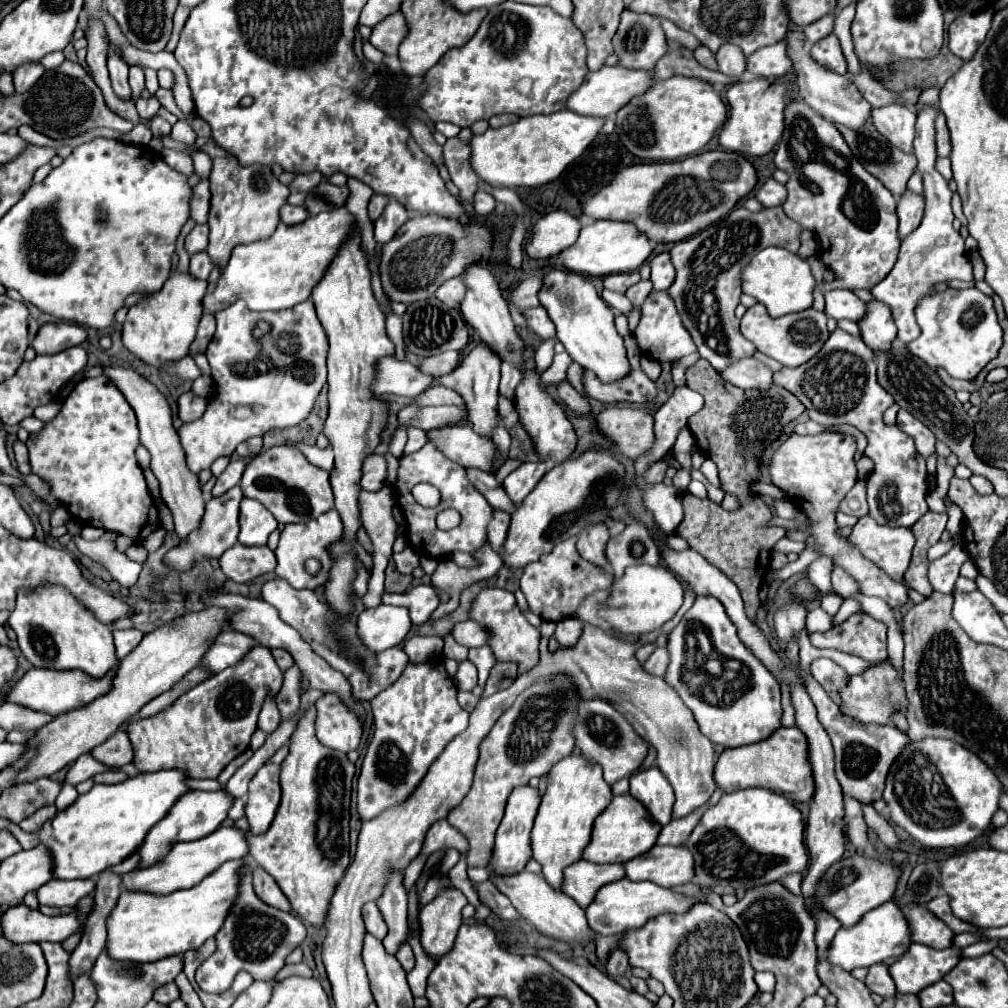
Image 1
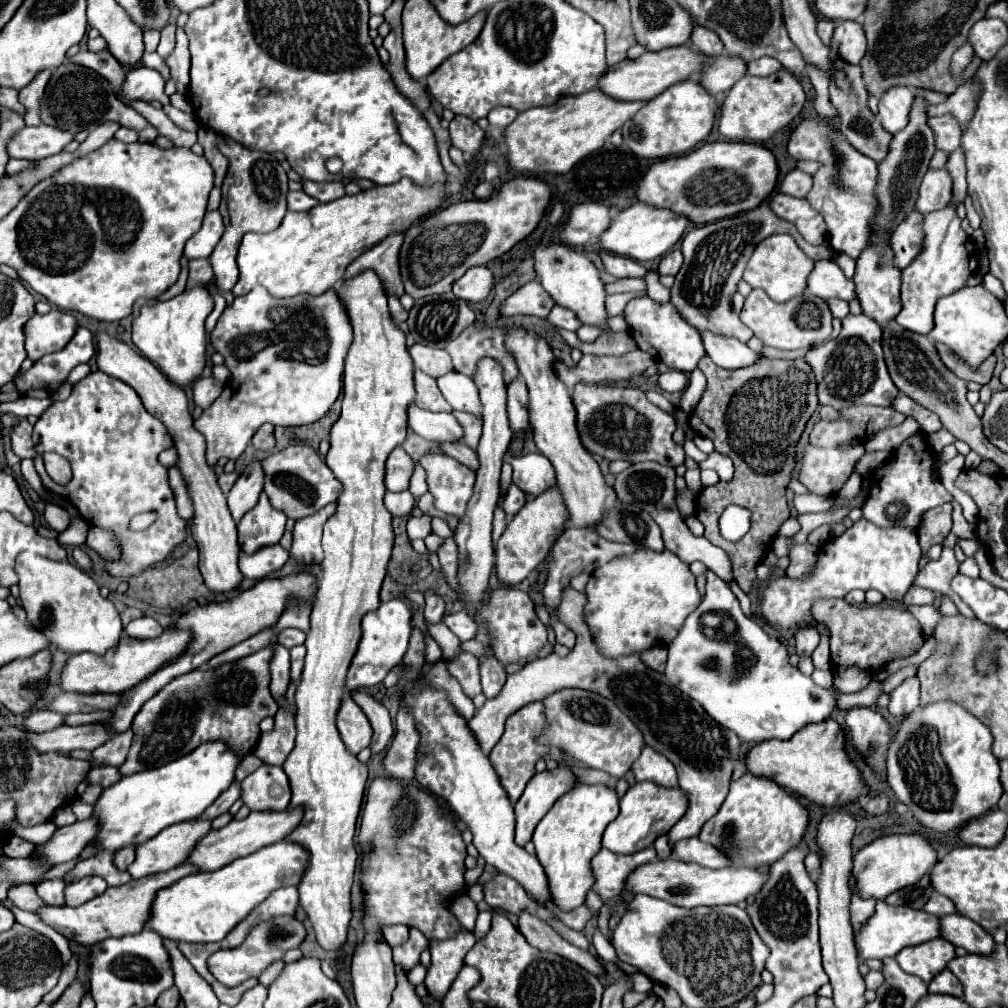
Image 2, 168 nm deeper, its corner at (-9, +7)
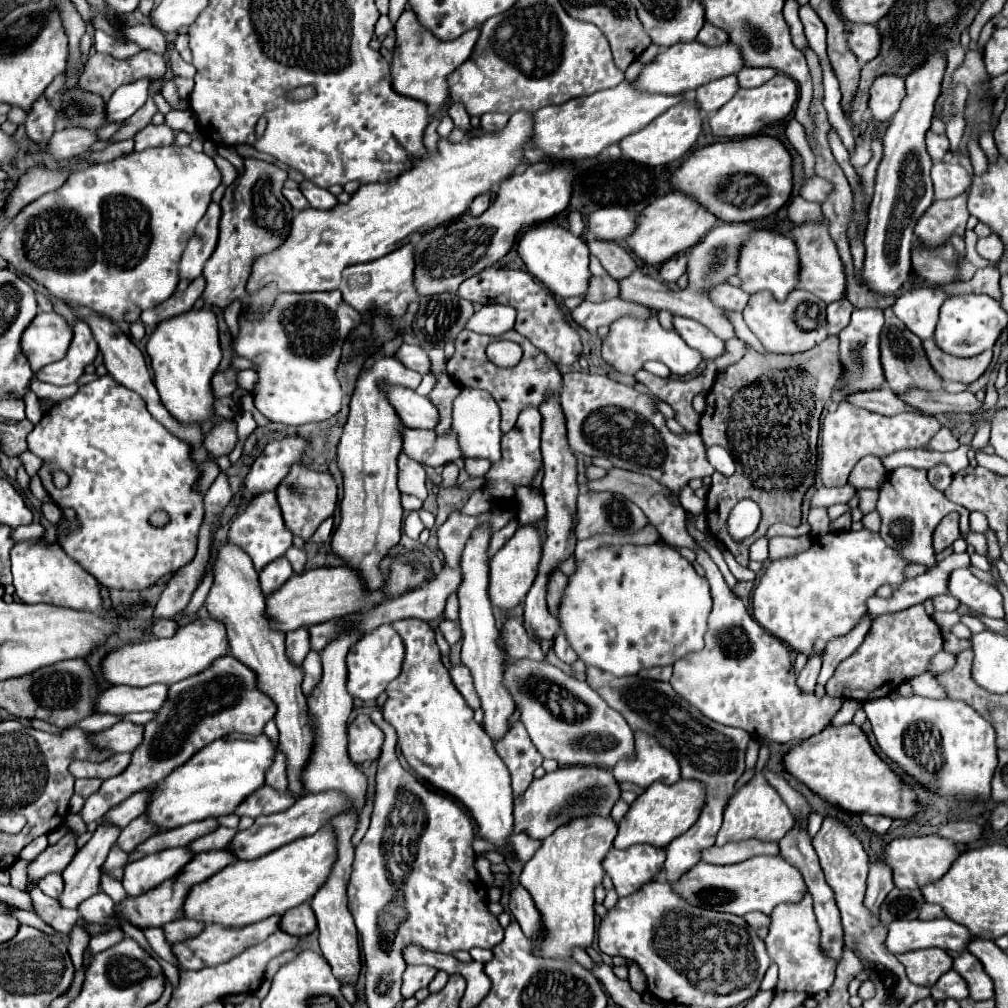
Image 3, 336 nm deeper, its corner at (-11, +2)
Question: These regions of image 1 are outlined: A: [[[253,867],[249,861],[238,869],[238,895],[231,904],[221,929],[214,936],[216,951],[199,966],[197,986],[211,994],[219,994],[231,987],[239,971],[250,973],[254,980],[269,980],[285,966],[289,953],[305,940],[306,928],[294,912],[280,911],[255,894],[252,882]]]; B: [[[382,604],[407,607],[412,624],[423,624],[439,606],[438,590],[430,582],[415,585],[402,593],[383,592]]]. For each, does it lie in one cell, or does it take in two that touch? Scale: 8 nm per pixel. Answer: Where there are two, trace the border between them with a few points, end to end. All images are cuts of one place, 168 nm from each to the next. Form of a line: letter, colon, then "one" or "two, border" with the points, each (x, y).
A: one
B: one

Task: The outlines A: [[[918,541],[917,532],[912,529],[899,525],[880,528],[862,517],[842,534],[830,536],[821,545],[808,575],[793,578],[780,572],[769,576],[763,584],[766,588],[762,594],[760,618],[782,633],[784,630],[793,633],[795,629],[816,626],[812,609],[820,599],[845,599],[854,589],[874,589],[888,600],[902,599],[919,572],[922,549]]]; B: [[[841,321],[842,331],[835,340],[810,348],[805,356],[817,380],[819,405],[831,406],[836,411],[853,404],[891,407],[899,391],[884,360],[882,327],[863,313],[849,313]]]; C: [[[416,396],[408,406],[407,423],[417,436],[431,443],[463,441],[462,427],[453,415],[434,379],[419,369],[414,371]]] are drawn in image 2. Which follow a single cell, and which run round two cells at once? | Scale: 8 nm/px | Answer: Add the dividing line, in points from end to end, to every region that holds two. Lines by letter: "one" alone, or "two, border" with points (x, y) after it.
A: one
B: one
C: two, border (414, 401), (426, 409), (452, 413)

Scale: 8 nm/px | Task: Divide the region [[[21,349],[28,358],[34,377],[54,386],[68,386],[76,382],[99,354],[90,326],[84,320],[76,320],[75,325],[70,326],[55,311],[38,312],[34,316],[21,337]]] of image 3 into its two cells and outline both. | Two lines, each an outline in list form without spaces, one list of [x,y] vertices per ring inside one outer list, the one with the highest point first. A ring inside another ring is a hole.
[[[55,311],[38,312],[21,337],[21,349],[36,374],[49,363],[66,356],[73,339],[73,326]]]
[[[76,320],[73,326],[73,339],[70,342],[68,352],[61,361],[49,363],[45,365],[35,374],[35,378],[44,383],[49,383],[54,386],[68,386],[74,383],[86,372],[87,366],[93,364],[94,359],[99,354],[98,345],[94,340],[90,326],[84,320]]]

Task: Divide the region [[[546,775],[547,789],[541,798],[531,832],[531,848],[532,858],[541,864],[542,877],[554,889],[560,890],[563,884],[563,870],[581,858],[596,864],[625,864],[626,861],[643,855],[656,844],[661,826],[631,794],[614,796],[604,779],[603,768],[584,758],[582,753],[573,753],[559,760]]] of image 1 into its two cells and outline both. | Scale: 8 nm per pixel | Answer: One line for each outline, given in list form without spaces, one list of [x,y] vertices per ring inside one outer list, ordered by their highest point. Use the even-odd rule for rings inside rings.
[[[573,753],[559,760],[546,775],[547,789],[531,832],[532,858],[541,864],[542,877],[547,883],[560,890],[563,870],[581,860],[583,848],[591,840],[595,818],[609,806],[614,795],[604,779],[603,768],[584,758],[582,753]]]
[[[631,794],[614,796],[609,806],[595,818],[591,840],[583,848],[581,857],[584,861],[596,864],[625,864],[626,861],[649,851],[656,844],[661,829],[643,804]]]

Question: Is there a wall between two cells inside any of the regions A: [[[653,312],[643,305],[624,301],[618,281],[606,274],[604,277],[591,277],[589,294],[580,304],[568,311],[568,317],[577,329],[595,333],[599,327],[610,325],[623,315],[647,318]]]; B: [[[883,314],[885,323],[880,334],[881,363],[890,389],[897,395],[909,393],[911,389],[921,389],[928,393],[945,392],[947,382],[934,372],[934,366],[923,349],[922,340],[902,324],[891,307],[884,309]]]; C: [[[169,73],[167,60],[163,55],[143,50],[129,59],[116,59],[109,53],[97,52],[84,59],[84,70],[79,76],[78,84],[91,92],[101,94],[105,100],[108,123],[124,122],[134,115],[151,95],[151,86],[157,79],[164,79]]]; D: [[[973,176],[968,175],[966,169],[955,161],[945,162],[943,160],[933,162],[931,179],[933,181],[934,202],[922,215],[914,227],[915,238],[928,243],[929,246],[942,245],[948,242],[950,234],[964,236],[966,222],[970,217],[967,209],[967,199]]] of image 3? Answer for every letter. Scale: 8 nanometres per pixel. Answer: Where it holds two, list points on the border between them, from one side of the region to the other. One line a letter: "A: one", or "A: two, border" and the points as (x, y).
A: two, border (620, 297), (615, 296), (612, 299), (600, 301), (592, 301), (586, 298)
B: one
C: two, border (157, 78), (143, 76), (122, 84), (108, 100)
D: two, border (968, 190), (966, 189), (958, 196), (949, 199), (935, 200)

